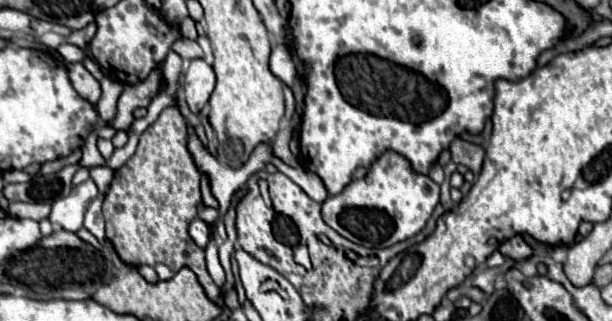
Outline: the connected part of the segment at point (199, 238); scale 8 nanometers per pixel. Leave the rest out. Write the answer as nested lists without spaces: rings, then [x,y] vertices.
[[[193,219],[193,223],[191,223],[191,237],[193,237],[193,241],[195,241],[199,247],[207,247],[207,243],[209,243],[207,223],[201,221],[201,219]]]

